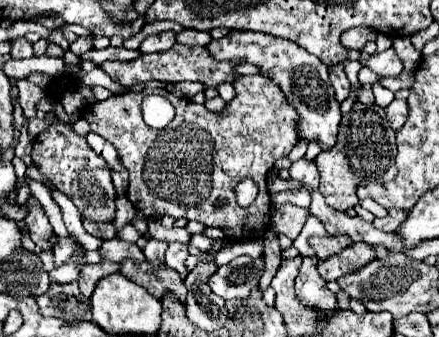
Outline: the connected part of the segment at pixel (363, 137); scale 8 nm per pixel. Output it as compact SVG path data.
M356 105L342 121L338 131L338 141L330 151L322 151L316 157L316 167L320 173L320 191L326 203L336 211L348 211L360 201L356 189L370 181L390 181L396 177L394 165L396 133L388 127L386 111L378 105L364 107Z

